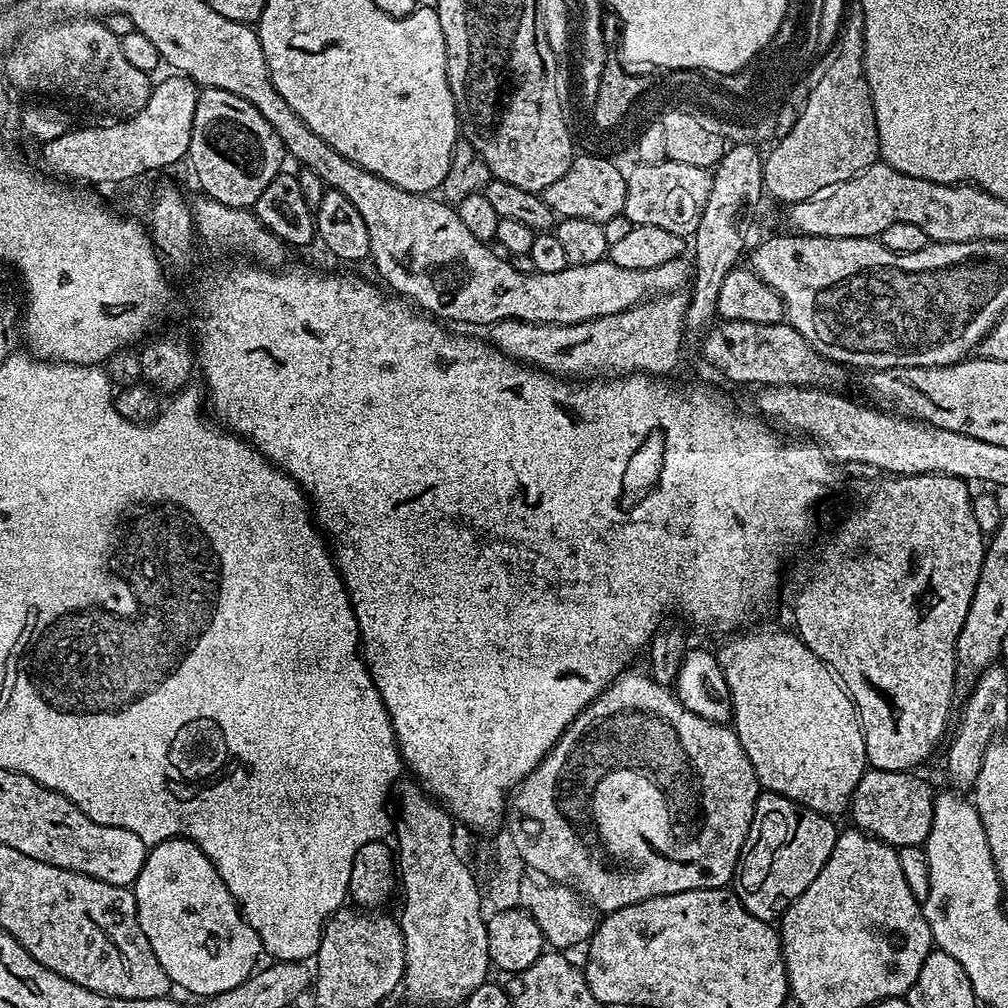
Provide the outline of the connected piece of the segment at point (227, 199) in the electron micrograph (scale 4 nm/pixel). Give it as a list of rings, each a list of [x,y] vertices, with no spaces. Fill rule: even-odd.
[[[217,88],[203,89],[194,110],[194,130],[190,138],[187,159],[192,160],[192,172],[200,183],[199,191],[231,208],[251,209],[258,202],[258,194],[270,186],[270,182],[285,167],[286,153],[284,144],[278,138],[274,126],[238,94],[230,94]]]

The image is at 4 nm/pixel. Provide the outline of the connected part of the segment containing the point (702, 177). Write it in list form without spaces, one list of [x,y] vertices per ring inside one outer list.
[[[663,160],[654,166],[635,170],[628,189],[628,201],[622,215],[630,218],[632,225],[645,224],[670,230],[670,234],[691,237],[698,230],[702,210],[706,210],[706,198],[710,198],[712,174],[707,168],[682,166],[682,162]]]

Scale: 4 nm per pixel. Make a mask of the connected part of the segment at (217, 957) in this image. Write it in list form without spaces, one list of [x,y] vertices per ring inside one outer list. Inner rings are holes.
[[[179,836],[151,845],[142,866],[142,874],[138,874],[136,879],[134,891],[142,934],[146,934],[146,942],[150,942],[154,958],[162,962],[162,970],[166,970],[169,981],[175,987],[177,984],[196,996],[211,998],[222,994],[222,990],[234,990],[234,986],[246,982],[246,978],[257,971],[262,957],[258,934],[240,913],[236,899],[230,890],[226,890],[226,882],[222,882],[214,862],[206,858],[206,854],[193,840],[184,840]]]

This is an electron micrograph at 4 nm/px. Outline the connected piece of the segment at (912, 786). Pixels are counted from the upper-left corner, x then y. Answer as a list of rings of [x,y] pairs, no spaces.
[[[869,767],[852,795],[850,817],[856,823],[853,825],[897,850],[915,844],[923,845],[934,818],[934,788],[916,775],[920,774]]]

